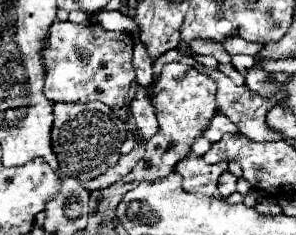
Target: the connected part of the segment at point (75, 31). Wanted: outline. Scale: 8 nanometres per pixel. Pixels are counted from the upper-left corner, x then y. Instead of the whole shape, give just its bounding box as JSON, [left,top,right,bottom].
[44,20,134,120]

